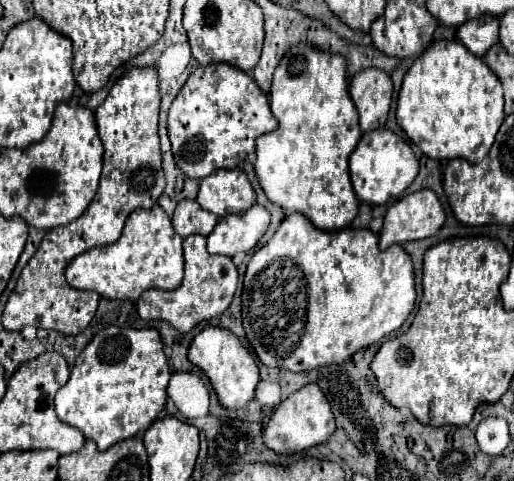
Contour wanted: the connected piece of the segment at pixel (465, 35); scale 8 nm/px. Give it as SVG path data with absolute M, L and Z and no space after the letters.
M480 16L476 20L468 20L458 26L456 38L476 56L484 56L484 52L498 44L498 20L494 16Z

